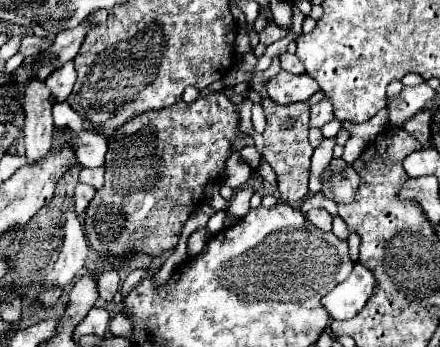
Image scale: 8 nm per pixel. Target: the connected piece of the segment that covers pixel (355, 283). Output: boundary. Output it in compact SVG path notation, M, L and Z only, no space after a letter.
M355 263L351 275L333 291L329 291L323 297L321 305L329 311L333 319L351 319L363 309L365 301L373 295L373 289L375 275L361 263Z

